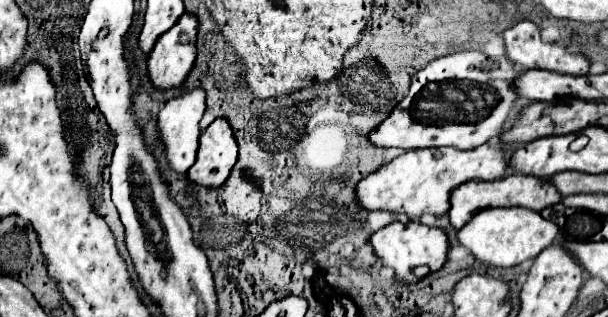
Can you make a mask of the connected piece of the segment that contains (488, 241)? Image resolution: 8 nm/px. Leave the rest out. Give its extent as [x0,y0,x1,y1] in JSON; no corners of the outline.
[460,207,558,267]

